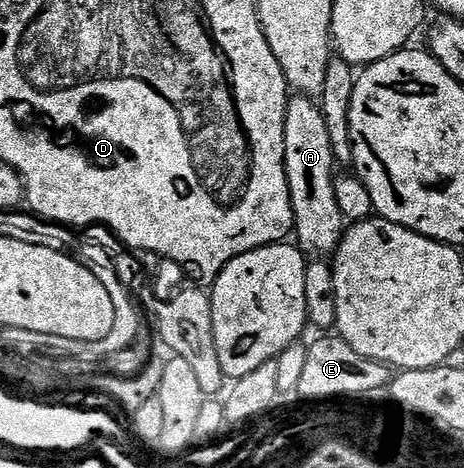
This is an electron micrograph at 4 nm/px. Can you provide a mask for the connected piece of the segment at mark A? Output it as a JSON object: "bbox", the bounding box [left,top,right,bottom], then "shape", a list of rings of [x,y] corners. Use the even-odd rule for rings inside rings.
{"bbox":[285,95,345,258],"shape":[[[292,95],[285,110],[285,170],[295,215],[293,236],[304,253],[319,258],[327,258],[334,253],[345,231],[341,206],[337,206],[335,168],[337,161],[333,142],[329,142],[329,129],[325,127],[322,108],[312,97]]]}

